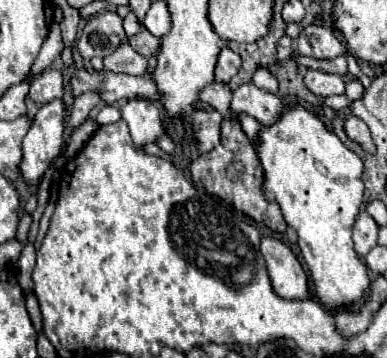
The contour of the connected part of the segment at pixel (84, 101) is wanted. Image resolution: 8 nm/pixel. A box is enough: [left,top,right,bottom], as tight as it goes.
[65,90,101,140]

